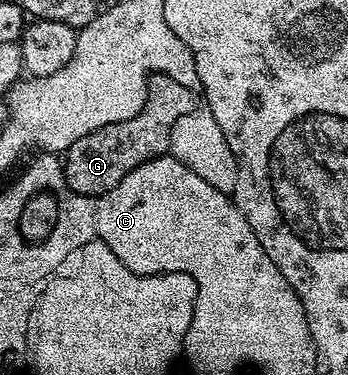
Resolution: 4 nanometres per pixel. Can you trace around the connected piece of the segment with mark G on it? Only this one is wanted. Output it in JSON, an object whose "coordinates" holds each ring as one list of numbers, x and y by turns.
{"coordinates":[[155,87,148,92,146,105,140,114,124,118,124,122,112,122,100,130,92,130,92,134,84,134,80,142,72,142,72,146,64,153,64,171,66,187,75,197,102,196,113,190,121,180,128,178,132,170,169,153,172,126,176,126,184,114,194,111,196,107,190,88,169,87]]}

